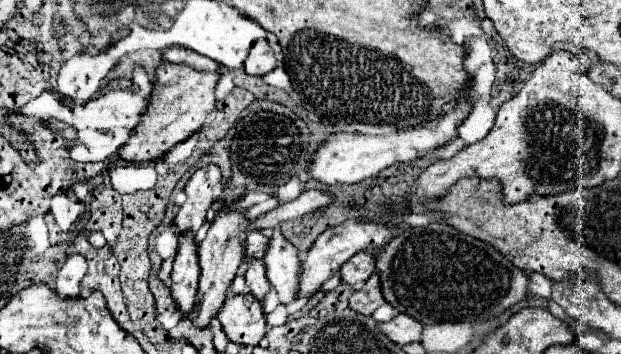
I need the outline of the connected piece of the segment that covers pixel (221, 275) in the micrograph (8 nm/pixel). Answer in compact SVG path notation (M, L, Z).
M231 210L219 212L219 216L209 226L205 240L201 242L197 250L201 274L199 274L199 288L197 288L197 298L195 298L195 312L191 314L191 322L197 328L207 328L211 320L219 314L219 308L225 302L227 288L231 280L235 278L239 264L243 262L243 244L239 242L239 236L243 236L247 224L249 222L243 218L241 212L231 212Z

